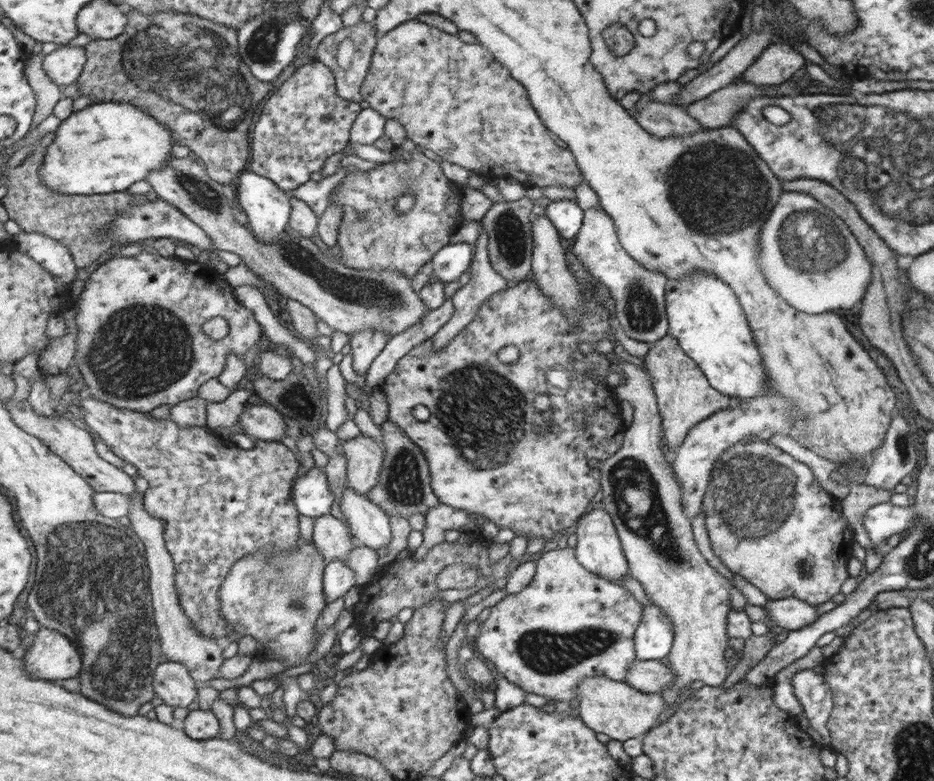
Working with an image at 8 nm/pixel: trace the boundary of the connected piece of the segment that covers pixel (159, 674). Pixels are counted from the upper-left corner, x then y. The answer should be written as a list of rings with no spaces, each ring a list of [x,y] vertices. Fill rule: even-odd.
[[[163,662],[154,670],[155,694],[164,704],[174,708],[185,708],[198,700],[199,685],[189,669],[180,662]]]

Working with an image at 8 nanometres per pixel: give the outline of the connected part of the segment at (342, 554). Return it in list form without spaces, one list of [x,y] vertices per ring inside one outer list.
[[[333,514],[315,519],[314,544],[326,564],[344,559],[352,549],[352,536],[348,524]]]

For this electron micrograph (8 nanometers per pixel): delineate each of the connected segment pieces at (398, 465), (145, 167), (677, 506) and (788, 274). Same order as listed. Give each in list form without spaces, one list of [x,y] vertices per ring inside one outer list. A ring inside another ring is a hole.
[[[387,419],[379,425],[379,429],[385,447],[384,463],[380,468],[377,484],[366,492],[365,497],[375,503],[387,516],[403,519],[408,519],[413,514],[425,515],[429,509],[442,508],[443,505],[432,493],[427,461],[421,449],[411,442],[396,424]]]
[[[109,101],[93,103],[80,111],[73,112],[58,126],[56,137],[49,146],[44,163],[40,168],[43,182],[54,191],[68,195],[109,194],[129,190],[135,182],[147,180],[155,170],[162,170],[172,160],[172,130],[152,114],[131,103]]]
[[[619,362],[619,373],[623,375],[623,384],[615,387],[620,401],[629,402],[633,407],[632,422],[622,438],[622,444],[609,458],[606,458],[599,472],[601,473],[601,501],[603,511],[610,517],[615,530],[622,541],[622,549],[629,565],[629,574],[642,586],[644,594],[670,618],[674,629],[673,646],[667,655],[667,666],[675,673],[672,684],[664,688],[660,695],[665,707],[673,704],[681,688],[687,688],[690,682],[701,680],[703,686],[719,686],[727,676],[727,660],[723,656],[727,648],[725,623],[727,619],[727,594],[730,594],[729,582],[719,575],[697,549],[691,535],[693,528],[690,519],[685,516],[679,482],[675,480],[673,468],[667,465],[661,451],[662,419],[657,407],[650,378],[640,363]]]
[[[784,191],[762,230],[759,269],[763,270],[766,283],[787,305],[809,315],[822,315],[851,308],[861,296],[866,296],[874,266],[863,260],[865,252],[861,252],[845,224],[809,193]],[[855,268],[861,268],[861,274],[853,274]]]

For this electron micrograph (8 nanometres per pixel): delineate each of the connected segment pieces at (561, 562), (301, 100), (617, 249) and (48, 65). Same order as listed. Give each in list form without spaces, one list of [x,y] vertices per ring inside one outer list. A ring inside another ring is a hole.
[[[561,547],[561,549],[552,549],[542,553],[535,561],[536,571],[530,583],[526,584],[526,587],[517,594],[505,595],[490,608],[489,615],[482,622],[474,638],[475,646],[477,646],[479,654],[489,662],[492,662],[496,672],[503,678],[506,678],[511,684],[518,686],[521,690],[529,694],[536,694],[547,700],[569,702],[572,698],[576,698],[578,694],[578,683],[582,682],[582,679],[588,676],[603,676],[610,677],[611,680],[623,681],[626,675],[629,674],[630,664],[636,660],[637,654],[634,652],[634,632],[642,620],[642,605],[621,584],[608,581],[606,577],[599,576],[583,568],[583,565],[579,564],[577,557],[574,555],[574,548]]]
[[[316,60],[311,63],[307,62],[306,65],[299,67],[291,77],[283,82],[282,85],[269,98],[267,98],[266,103],[263,105],[262,113],[254,127],[254,133],[252,134],[254,155],[252,156],[251,168],[249,170],[259,173],[261,176],[271,177],[271,180],[274,180],[283,190],[292,192],[302,184],[309,182],[311,178],[308,177],[308,174],[311,174],[311,172],[319,172],[319,170],[325,166],[323,162],[325,162],[327,158],[331,158],[333,154],[341,152],[341,150],[347,146],[347,142],[351,140],[352,122],[356,119],[359,111],[360,108],[358,103],[341,98],[341,95],[337,92],[337,88],[335,88],[335,74],[333,74],[325,64]]]
[[[599,207],[589,208],[582,211],[582,213],[581,228],[579,228],[577,236],[573,239],[573,246],[571,246],[571,252],[573,252],[575,260],[581,263],[581,266],[597,284],[607,288],[610,297],[609,301],[613,303],[612,310],[617,322],[619,322],[619,328],[633,340],[646,343],[655,342],[657,338],[661,338],[669,330],[669,318],[666,316],[665,308],[667,279],[661,272],[651,272],[650,269],[643,268],[641,264],[638,264],[637,260],[634,260],[622,248],[622,244],[618,240],[615,224],[602,209]]]
[[[60,46],[59,50],[44,58],[44,69],[61,87],[76,84],[86,67],[88,56],[85,47]]]

